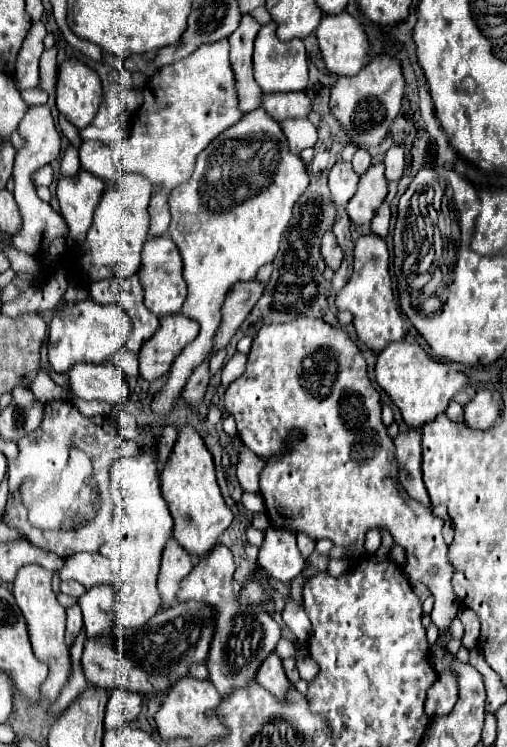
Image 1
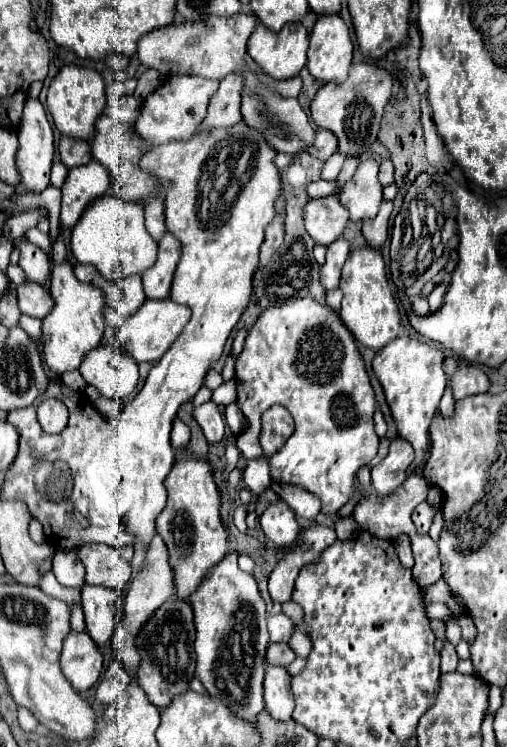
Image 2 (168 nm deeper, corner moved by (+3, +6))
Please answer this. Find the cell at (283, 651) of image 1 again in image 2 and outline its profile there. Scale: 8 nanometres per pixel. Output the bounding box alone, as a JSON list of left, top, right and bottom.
[268,613,292,641]

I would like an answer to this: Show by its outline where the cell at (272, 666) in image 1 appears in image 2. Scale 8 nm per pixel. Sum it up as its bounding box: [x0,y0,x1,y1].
[264,665,294,719]

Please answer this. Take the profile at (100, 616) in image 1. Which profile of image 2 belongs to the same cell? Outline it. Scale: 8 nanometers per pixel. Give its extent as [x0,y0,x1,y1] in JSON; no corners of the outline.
[82,585,118,645]

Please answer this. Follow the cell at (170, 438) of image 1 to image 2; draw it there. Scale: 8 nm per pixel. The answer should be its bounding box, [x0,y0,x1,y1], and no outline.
[172,417,190,449]

